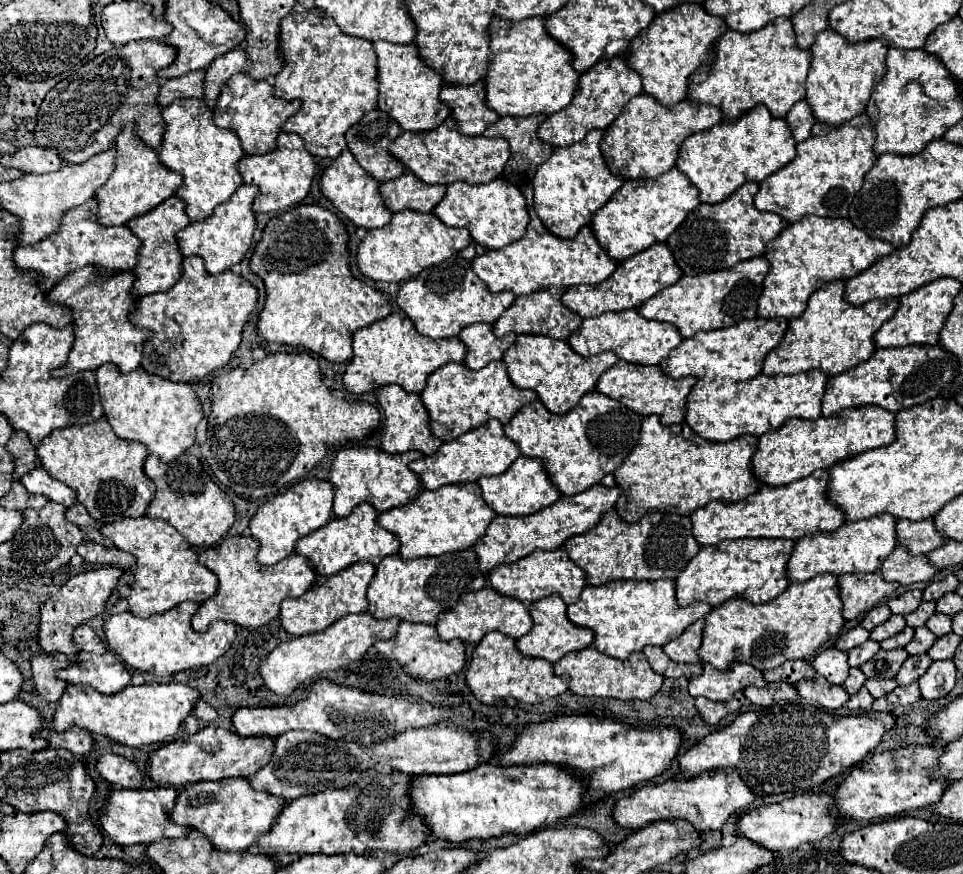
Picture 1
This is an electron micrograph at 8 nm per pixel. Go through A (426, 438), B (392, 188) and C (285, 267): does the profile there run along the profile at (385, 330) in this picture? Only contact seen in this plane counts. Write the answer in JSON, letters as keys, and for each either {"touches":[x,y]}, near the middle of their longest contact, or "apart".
{"A":{"touches":[399,388]},"B":"apart","C":{"touches":[358,329]}}

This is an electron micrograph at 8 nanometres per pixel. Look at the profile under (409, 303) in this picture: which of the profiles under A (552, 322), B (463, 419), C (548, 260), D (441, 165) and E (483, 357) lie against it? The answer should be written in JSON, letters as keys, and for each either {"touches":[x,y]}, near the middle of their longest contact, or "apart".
{"A":{"touches":[504,310]},"B":"apart","C":{"touches":[486,284]},"D":"apart","E":{"touches":[472,324]}}

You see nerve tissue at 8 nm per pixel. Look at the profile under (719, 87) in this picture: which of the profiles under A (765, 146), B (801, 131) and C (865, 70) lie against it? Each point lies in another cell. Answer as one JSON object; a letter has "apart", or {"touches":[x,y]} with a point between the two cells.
{"A":{"touches":[752,109]},"B":{"touches":[791,107]},"C":{"touches":[807,73]}}

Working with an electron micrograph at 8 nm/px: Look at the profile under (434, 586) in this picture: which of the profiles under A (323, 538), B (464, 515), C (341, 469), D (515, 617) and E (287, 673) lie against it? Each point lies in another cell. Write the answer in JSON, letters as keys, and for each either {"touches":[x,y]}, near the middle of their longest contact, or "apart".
{"A":{"touches":[385,557]},"B":{"touches":[431,555]},"C":"apart","D":{"touches":[457,602]},"E":{"touches":[383,619]}}

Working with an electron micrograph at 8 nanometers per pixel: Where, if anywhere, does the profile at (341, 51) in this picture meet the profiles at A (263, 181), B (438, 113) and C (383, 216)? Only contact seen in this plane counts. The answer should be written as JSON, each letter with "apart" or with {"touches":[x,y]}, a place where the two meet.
{"A":{"touches":[303,143]},"B":{"touches":[375,74]},"C":{"touches":[339,153]}}

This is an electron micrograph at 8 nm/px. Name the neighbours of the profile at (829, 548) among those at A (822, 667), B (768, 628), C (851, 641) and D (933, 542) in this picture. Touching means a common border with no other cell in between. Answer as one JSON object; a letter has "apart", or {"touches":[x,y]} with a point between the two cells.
{"A":"apart","B":{"touches":[814,577]},"C":"apart","D":{"touches":[895,533]}}

